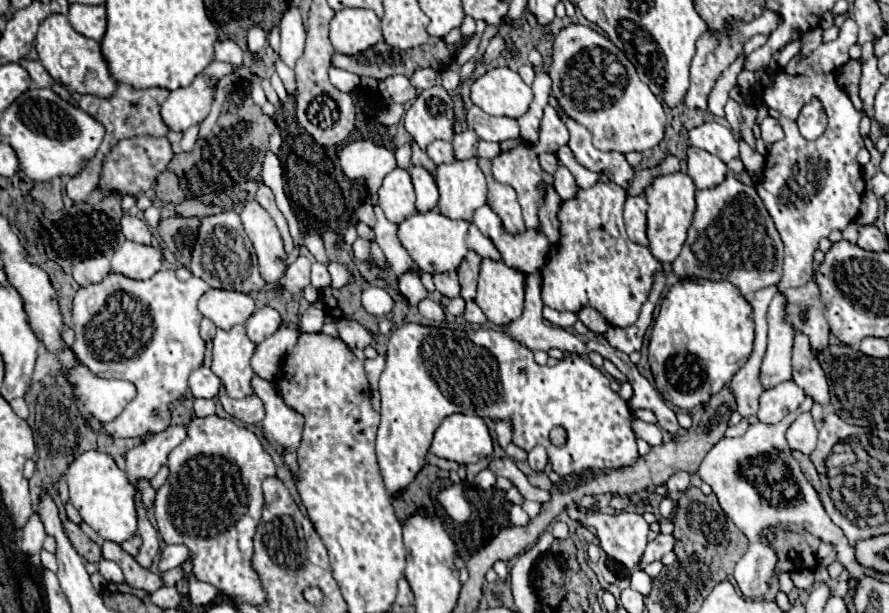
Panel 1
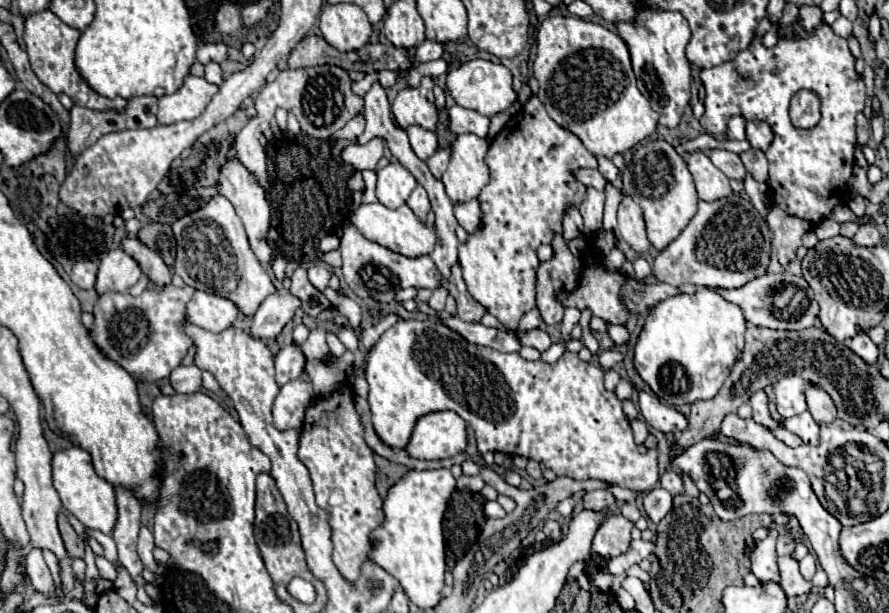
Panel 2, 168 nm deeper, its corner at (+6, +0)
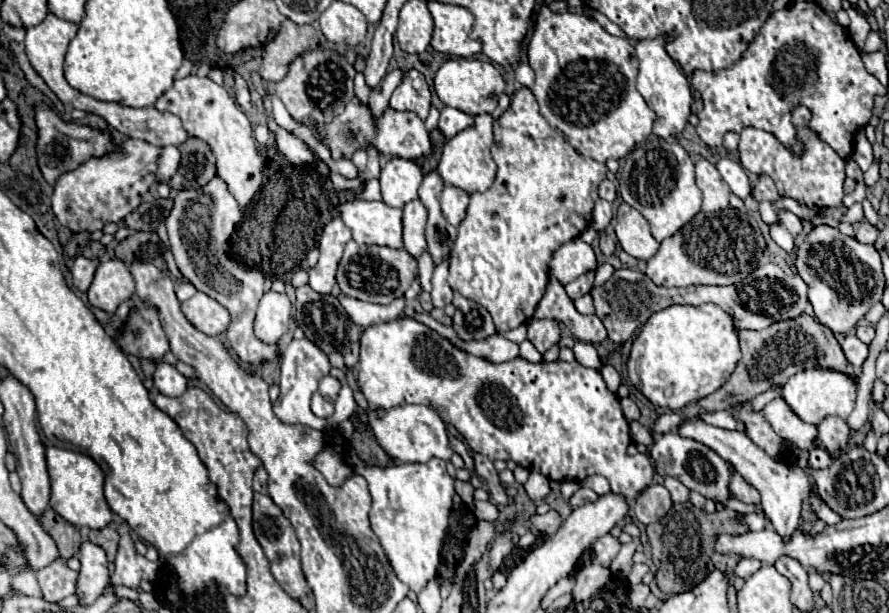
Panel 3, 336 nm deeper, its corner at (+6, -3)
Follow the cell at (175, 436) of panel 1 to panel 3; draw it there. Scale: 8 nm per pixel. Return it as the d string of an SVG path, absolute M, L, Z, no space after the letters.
M126 522L118 524L118 554L116 554L116 570L112 574L114 584L124 584L128 588L138 588L140 580L156 580L160 564L150 562L140 556L134 548L134 540L130 536L130 526Z

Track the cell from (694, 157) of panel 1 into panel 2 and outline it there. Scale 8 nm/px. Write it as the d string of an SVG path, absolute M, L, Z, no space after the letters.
M702 151L690 153L688 169L694 177L696 191L702 201L716 201L716 199L724 199L732 195L728 177Z

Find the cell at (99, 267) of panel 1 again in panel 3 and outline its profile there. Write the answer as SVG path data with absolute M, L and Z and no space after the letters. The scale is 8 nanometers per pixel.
M76 258L74 266L72 266L72 270L70 270L70 272L72 272L72 284L74 284L78 290L86 292L86 290L88 290L88 286L92 284L92 280L94 280L96 266L98 266L98 262L96 262L96 260Z

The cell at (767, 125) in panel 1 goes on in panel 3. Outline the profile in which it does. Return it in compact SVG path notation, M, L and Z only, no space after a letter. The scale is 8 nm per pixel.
M797 106L792 111L792 121L798 130L802 130L802 142L806 142L806 152L802 158L792 156L778 140L774 134L758 128L746 128L740 134L740 162L746 170L754 174L768 174L774 178L776 188L782 196L792 196L796 200L802 200L806 204L814 206L826 206L826 208L838 208L842 206L842 184L844 184L844 166L846 162L824 142L820 142L814 134L808 130L808 120L811 120L812 113L805 106Z

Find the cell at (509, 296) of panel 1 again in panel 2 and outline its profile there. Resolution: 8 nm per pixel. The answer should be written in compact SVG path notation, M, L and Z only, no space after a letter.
M532 95L522 111L494 137L486 163L490 167L490 183L478 195L482 225L468 235L466 243L460 243L458 257L470 295L502 325L516 329L520 317L536 307L538 245L562 235L566 207L580 207L586 197L586 185L574 177L574 171L582 167L596 169L598 161L578 143L576 135L558 127L546 115L538 97Z

